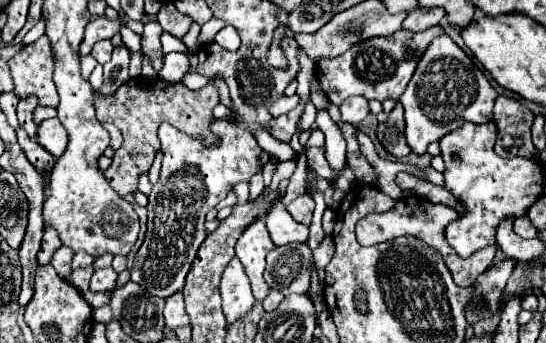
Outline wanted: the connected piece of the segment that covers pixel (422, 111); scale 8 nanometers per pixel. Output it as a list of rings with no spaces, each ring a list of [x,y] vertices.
[[[437,37],[423,53],[419,69],[409,81],[401,105],[405,107],[405,137],[415,153],[425,153],[431,141],[439,141],[443,133],[449,133],[463,125],[465,121],[487,123],[493,119],[493,103],[497,91],[491,87],[483,71],[473,63],[473,59],[449,37]]]

